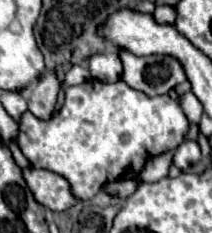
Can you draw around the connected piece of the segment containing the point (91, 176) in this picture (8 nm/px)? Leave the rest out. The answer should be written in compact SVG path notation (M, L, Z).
M88 80L66 88L64 104L52 120L42 122L26 112L20 122L18 146L34 168L64 176L84 202L108 182L136 178L148 158L174 150L186 130L188 118L168 94L148 98L122 80L114 84Z

